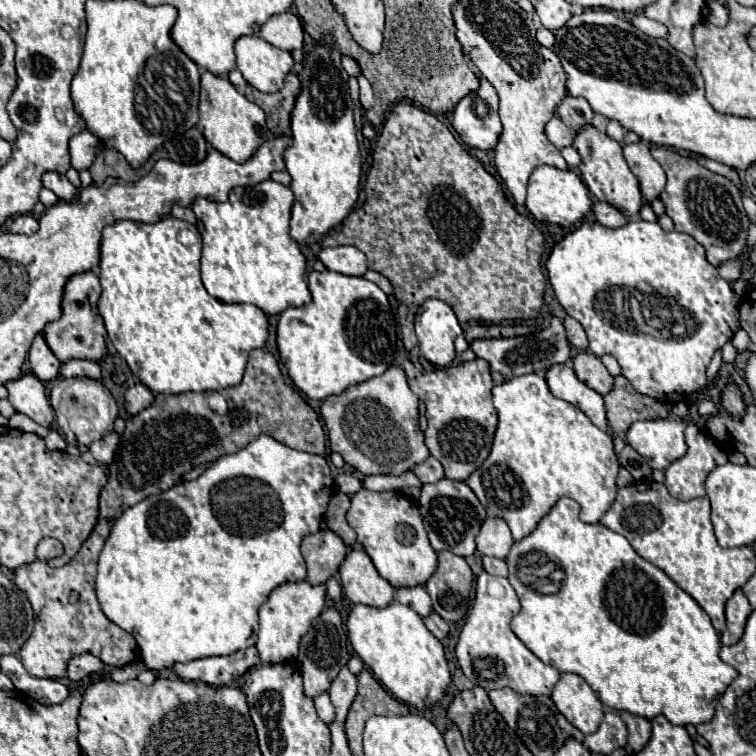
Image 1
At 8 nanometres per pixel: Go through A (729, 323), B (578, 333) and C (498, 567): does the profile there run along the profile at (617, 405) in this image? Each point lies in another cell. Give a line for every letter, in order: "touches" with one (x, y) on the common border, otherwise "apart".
A: touches (642, 392)
B: apart
C: apart

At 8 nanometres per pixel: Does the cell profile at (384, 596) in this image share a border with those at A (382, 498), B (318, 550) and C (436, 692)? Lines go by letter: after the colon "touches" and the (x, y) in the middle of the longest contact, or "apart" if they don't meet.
A: touches (377, 569)
B: touches (342, 562)
C: touches (372, 606)

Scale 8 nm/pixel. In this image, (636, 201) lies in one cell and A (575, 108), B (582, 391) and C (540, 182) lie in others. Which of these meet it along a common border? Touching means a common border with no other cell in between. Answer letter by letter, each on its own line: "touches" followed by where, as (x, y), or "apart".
A: touches (582, 127)
B: apart
C: touches (585, 185)

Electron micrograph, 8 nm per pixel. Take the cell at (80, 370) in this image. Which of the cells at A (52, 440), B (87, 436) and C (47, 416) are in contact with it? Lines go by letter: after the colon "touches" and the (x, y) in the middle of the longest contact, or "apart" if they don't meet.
A: apart
B: touches (80, 376)
C: apart

